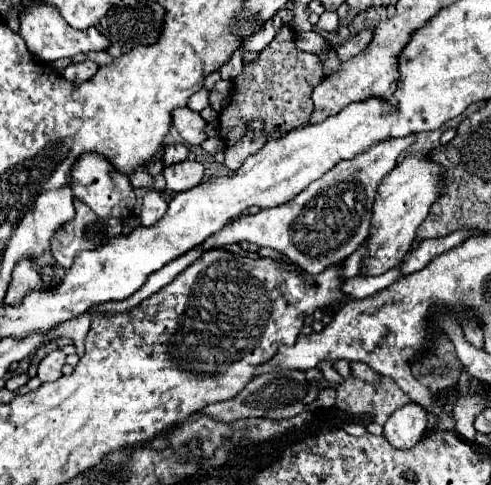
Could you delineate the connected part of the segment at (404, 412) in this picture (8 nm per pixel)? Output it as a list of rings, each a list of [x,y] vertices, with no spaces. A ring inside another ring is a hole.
[[[406,404],[396,410],[384,424],[384,438],[400,450],[416,446],[426,432],[426,410],[420,404]]]

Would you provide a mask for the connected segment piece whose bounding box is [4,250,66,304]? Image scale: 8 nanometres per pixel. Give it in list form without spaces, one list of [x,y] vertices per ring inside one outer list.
[[[50,250],[34,260],[22,260],[16,264],[16,270],[12,272],[12,282],[4,302],[20,304],[20,300],[28,292],[56,288],[56,284],[60,284],[60,280],[64,278],[64,272],[66,270],[54,260]]]

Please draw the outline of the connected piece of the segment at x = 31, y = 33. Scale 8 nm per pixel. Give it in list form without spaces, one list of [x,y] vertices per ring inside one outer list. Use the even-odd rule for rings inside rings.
[[[32,4],[24,12],[20,12],[20,36],[24,38],[28,50],[44,62],[54,62],[58,58],[74,58],[78,52],[86,54],[86,52],[100,52],[110,48],[110,40],[104,38],[96,28],[74,30],[66,24],[60,12],[48,4]]]

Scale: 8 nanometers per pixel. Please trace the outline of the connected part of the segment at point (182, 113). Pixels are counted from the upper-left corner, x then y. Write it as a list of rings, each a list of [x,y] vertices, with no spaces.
[[[176,108],[176,112],[172,112],[172,124],[186,144],[202,144],[206,138],[204,118],[190,108]]]

